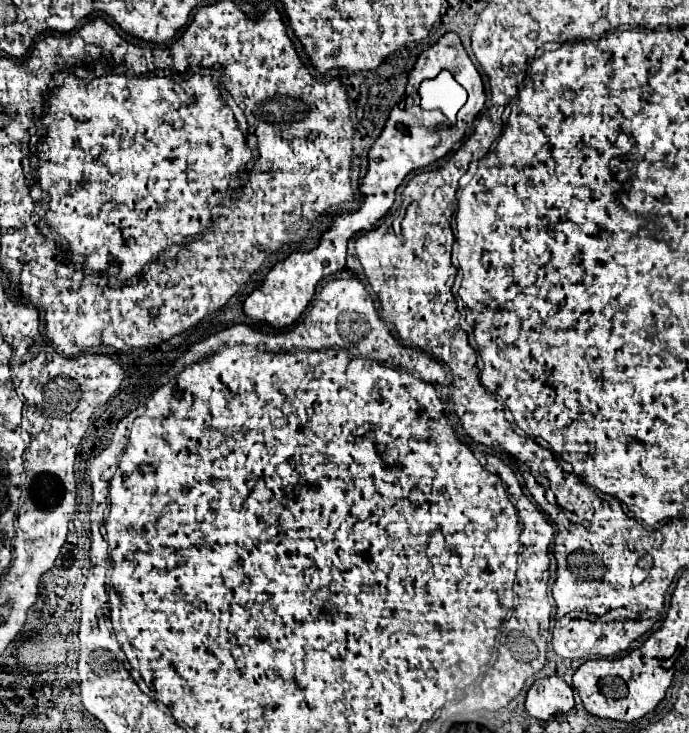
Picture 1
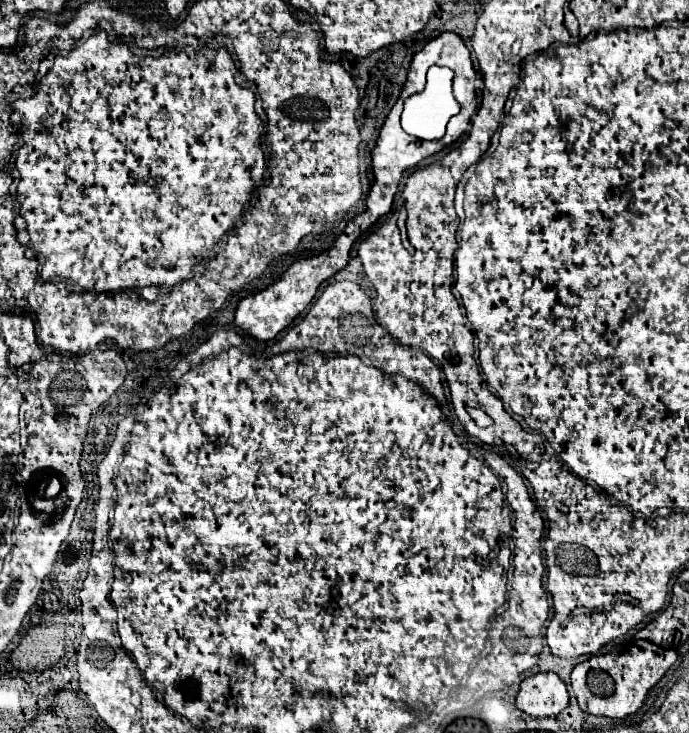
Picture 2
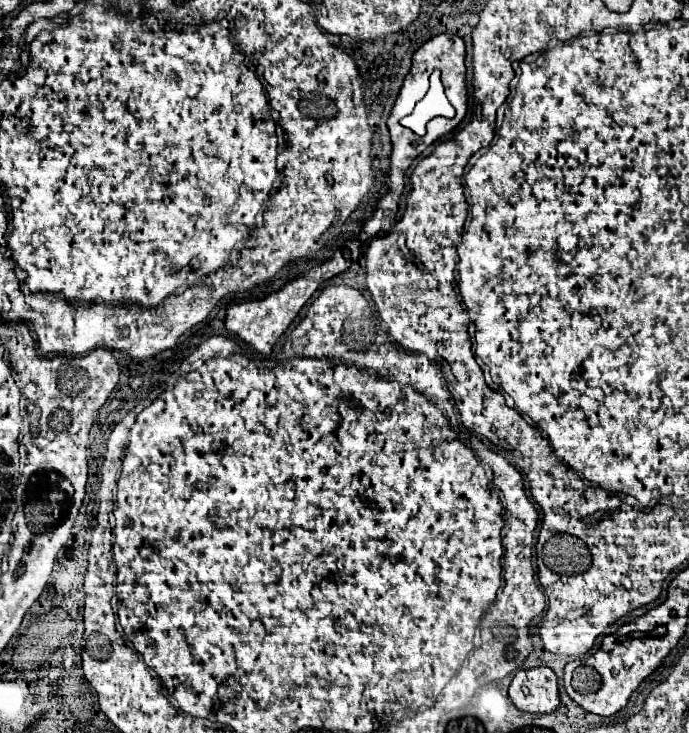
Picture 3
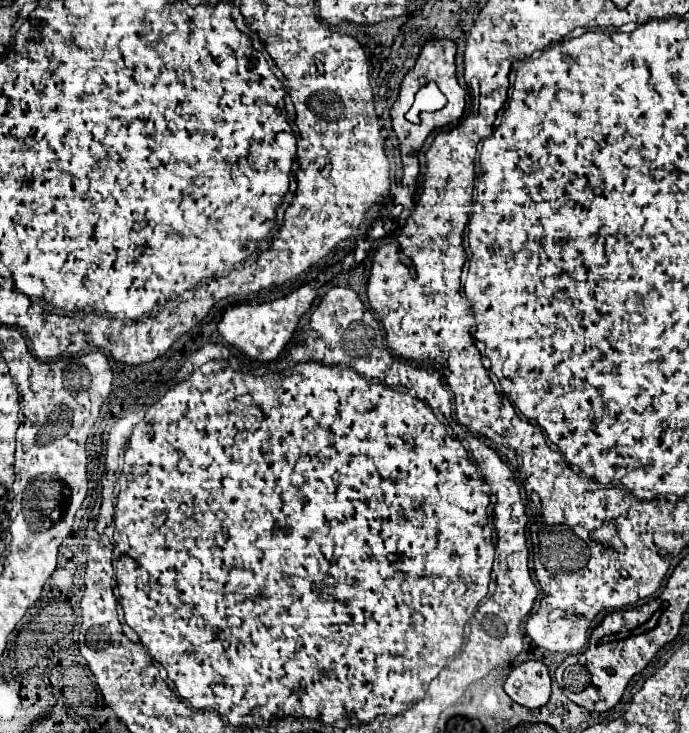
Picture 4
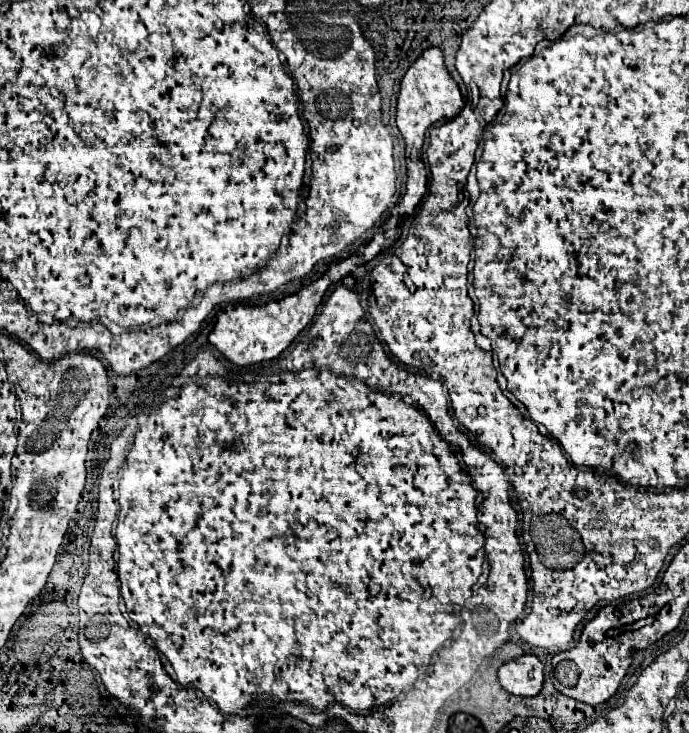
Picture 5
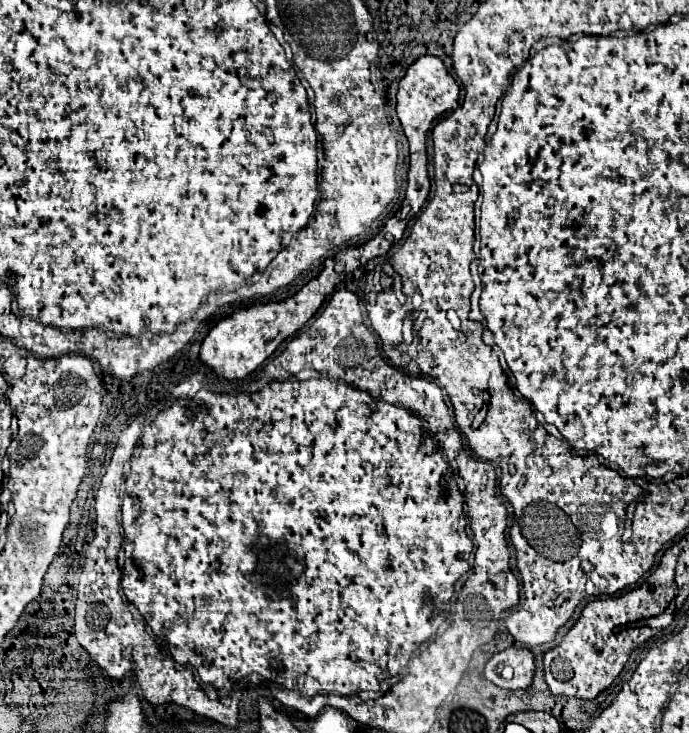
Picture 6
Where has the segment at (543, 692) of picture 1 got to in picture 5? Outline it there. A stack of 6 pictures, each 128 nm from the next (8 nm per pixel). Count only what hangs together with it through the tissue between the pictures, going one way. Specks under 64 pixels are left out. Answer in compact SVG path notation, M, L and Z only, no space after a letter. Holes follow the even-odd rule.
M524 654L498 668L500 686L514 696L536 696L544 682L544 666L534 654Z

